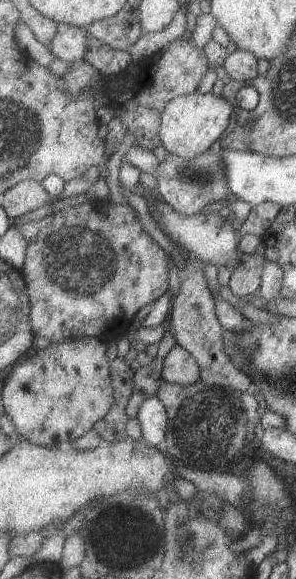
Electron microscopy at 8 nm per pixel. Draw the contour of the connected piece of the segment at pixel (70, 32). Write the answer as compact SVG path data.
M60 22L57 35L51 39L48 49L57 58L71 64L84 57L92 39L86 37L86 29L74 24Z

